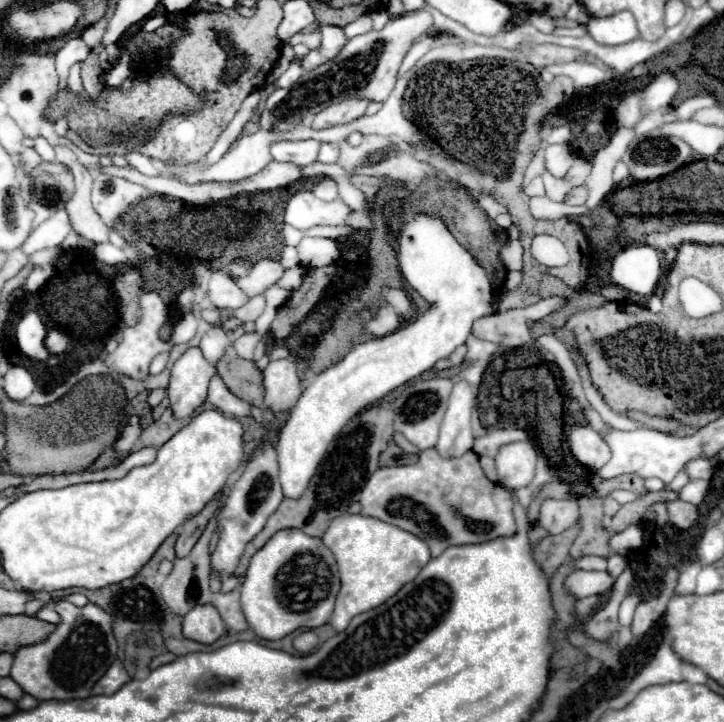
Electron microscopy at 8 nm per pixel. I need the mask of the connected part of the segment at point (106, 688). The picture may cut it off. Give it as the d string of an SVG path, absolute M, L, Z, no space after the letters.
M114 662L112 668L108 668L108 672L94 684L92 694L112 694L112 692L120 690L128 680L130 680L130 676L122 668L122 664Z

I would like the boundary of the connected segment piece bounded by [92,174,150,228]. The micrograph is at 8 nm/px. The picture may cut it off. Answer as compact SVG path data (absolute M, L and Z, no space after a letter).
M100 174L94 180L94 190L92 190L92 202L96 212L102 216L102 220L112 228L116 220L136 202L150 198L148 192L132 184L124 178L110 178L106 174Z

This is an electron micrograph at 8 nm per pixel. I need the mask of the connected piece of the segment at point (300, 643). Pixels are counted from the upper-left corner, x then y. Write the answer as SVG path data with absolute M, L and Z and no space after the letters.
M308 630L308 632L298 634L292 644L294 644L294 648L296 648L298 652L310 654L310 652L314 652L314 650L318 648L318 636L316 636L312 630Z

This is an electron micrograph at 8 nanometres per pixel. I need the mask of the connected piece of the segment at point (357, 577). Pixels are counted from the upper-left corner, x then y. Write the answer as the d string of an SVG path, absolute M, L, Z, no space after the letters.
M362 514L338 516L332 520L322 540L336 556L336 564L340 568L342 588L340 596L336 596L336 606L328 620L336 632L348 628L350 620L356 616L356 610L368 612L392 598L404 584L412 582L430 560L430 550L424 540L402 528Z

